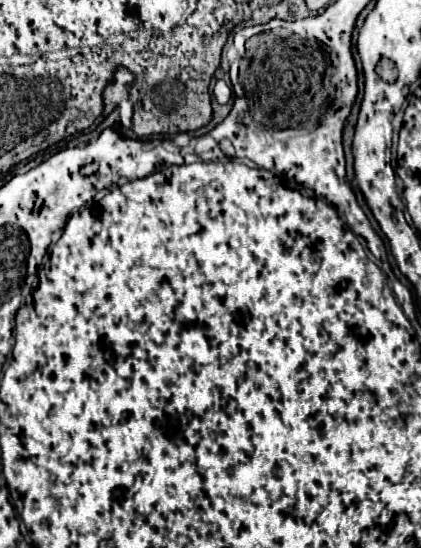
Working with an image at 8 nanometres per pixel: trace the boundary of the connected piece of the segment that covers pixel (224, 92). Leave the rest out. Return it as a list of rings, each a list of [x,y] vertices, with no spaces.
[[[218,80],[216,86],[214,86],[214,98],[216,98],[220,104],[226,104],[226,102],[230,100],[230,96],[232,96],[230,86],[228,86],[224,80]]]

